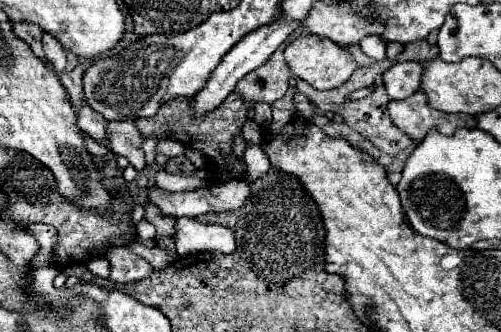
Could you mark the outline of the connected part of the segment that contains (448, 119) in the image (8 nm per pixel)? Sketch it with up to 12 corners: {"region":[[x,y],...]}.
{"region":[[421,89],[389,101],[391,121],[415,141],[431,127],[443,135],[477,125],[471,115],[429,107]]}

